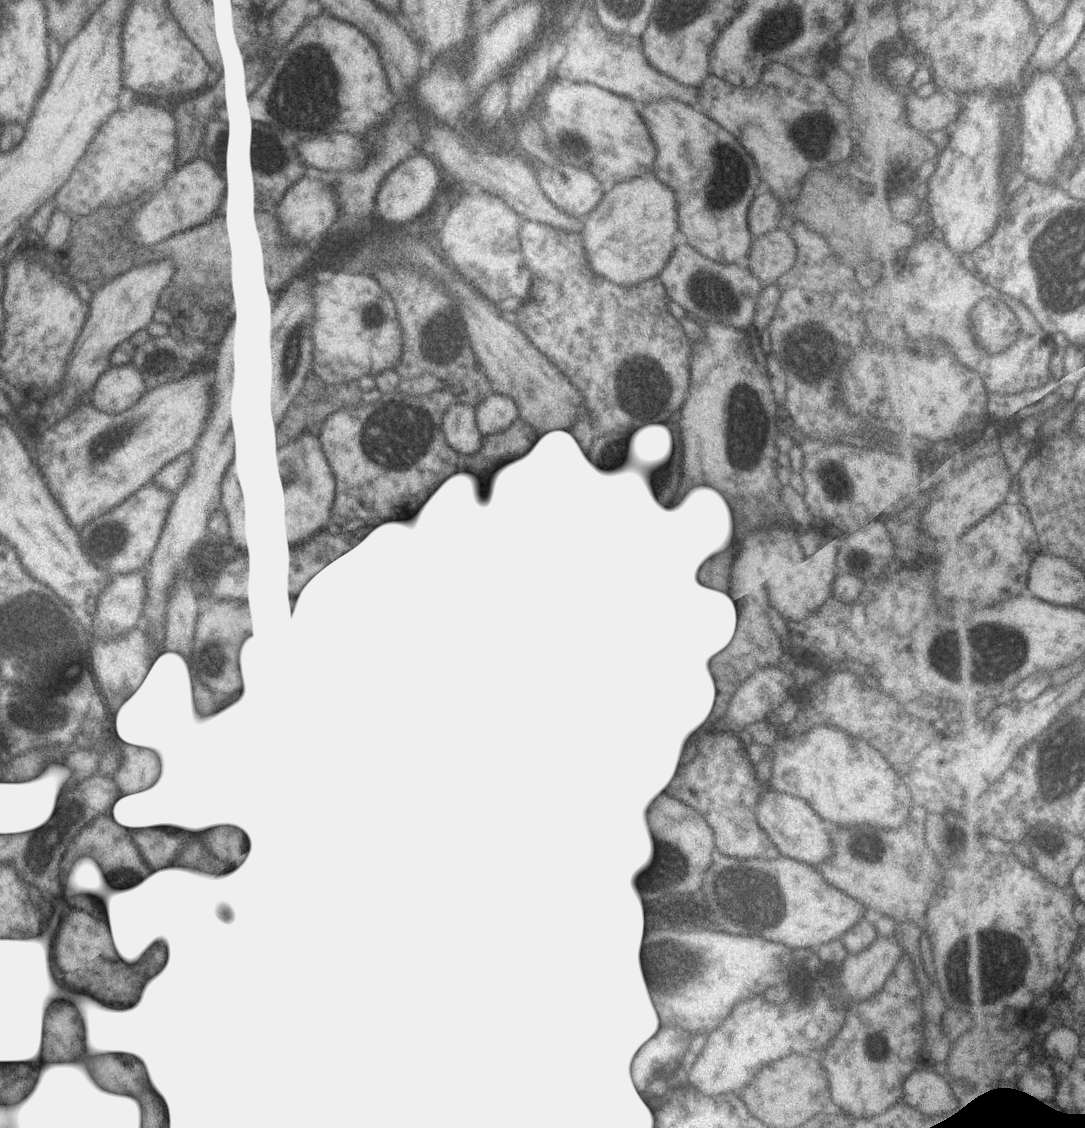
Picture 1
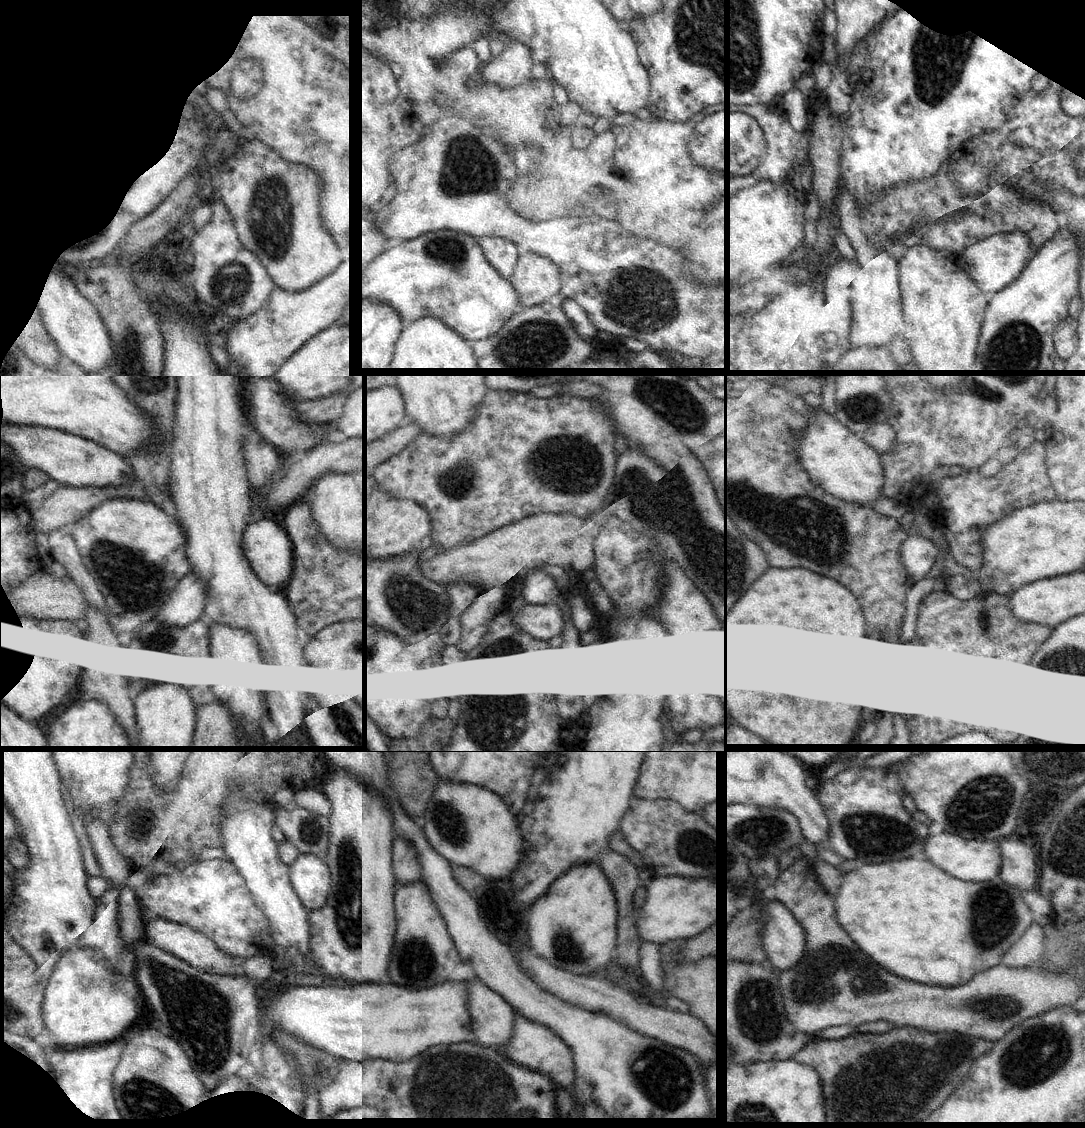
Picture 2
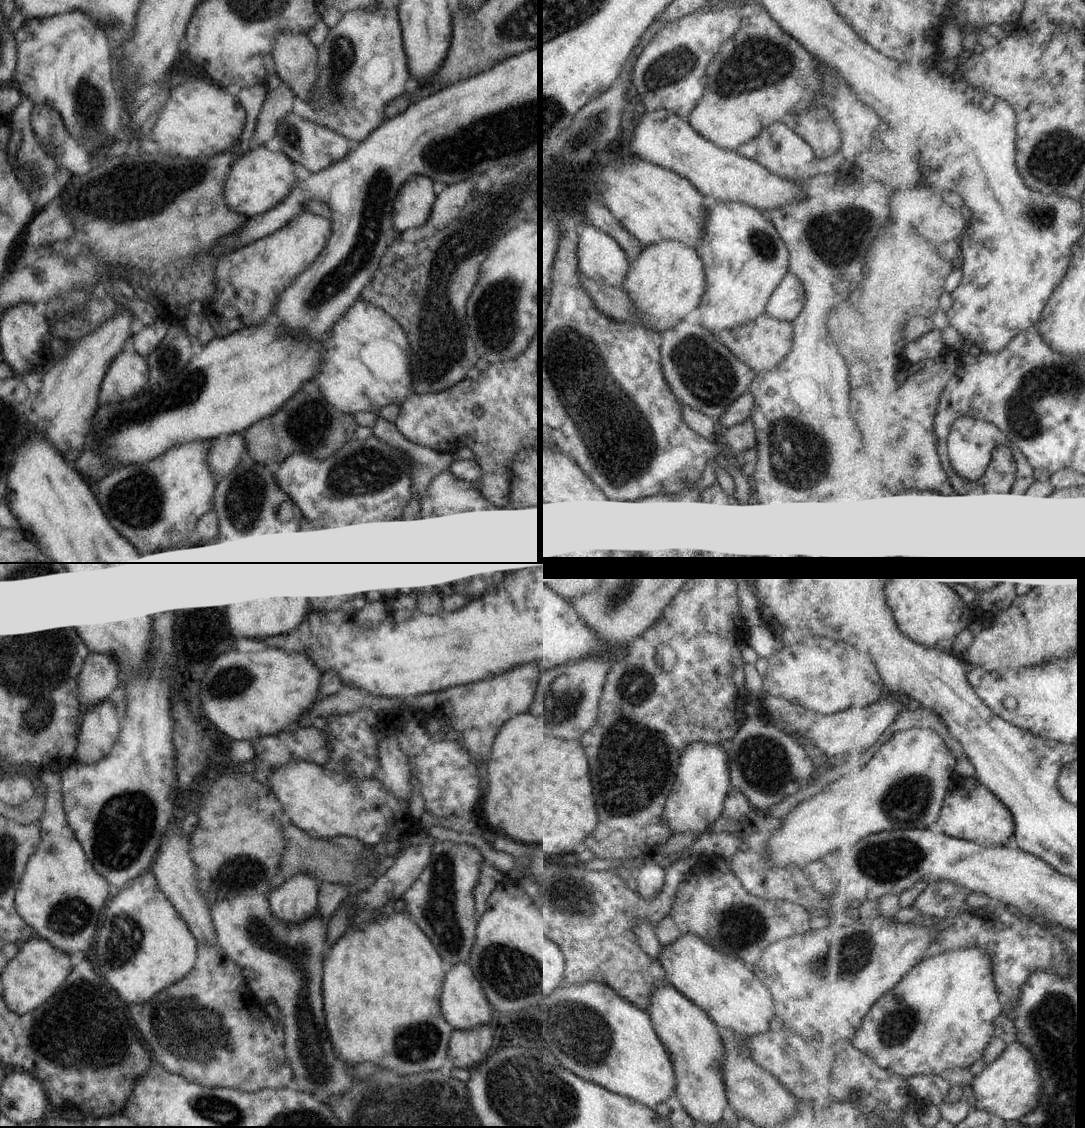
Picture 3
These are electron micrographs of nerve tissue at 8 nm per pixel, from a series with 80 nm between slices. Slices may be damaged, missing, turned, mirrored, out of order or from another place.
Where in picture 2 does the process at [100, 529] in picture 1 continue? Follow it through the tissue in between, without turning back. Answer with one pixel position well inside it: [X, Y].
[422, 954]

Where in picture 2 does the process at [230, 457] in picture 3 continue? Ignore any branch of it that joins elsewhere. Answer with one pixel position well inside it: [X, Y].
[405, 867]

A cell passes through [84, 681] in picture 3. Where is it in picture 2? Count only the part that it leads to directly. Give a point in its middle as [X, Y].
[492, 1020]

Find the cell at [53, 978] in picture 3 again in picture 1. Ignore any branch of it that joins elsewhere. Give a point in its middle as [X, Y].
[82, 947]

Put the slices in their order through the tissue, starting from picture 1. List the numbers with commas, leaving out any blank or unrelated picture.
1, 2, 3

